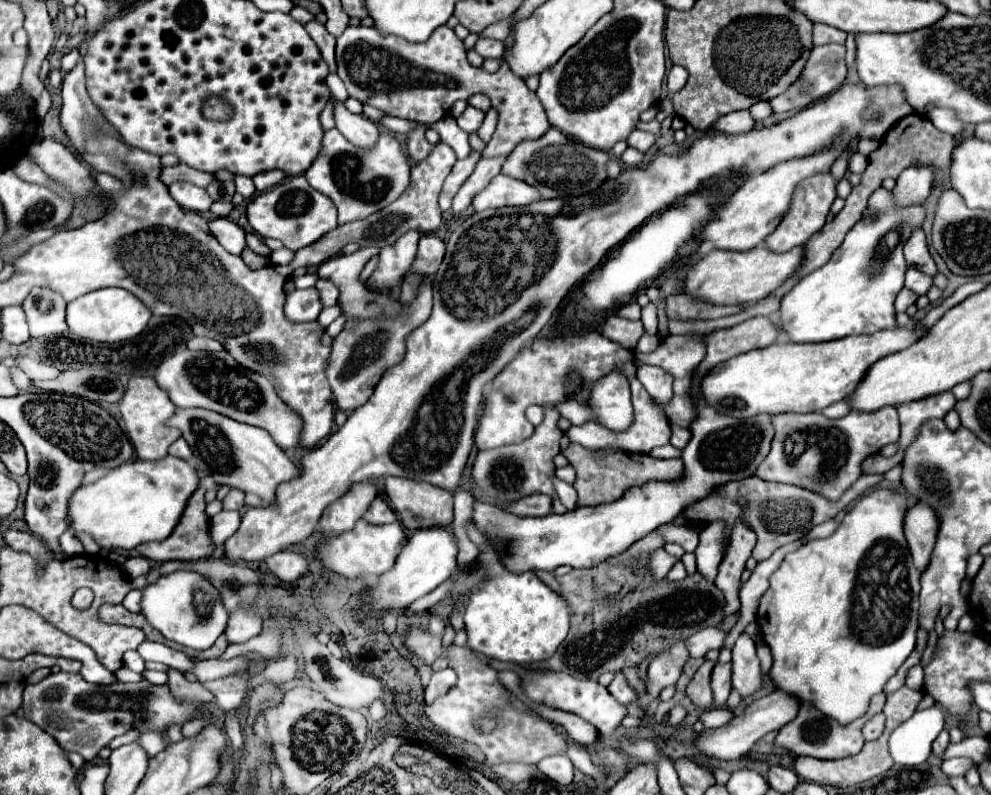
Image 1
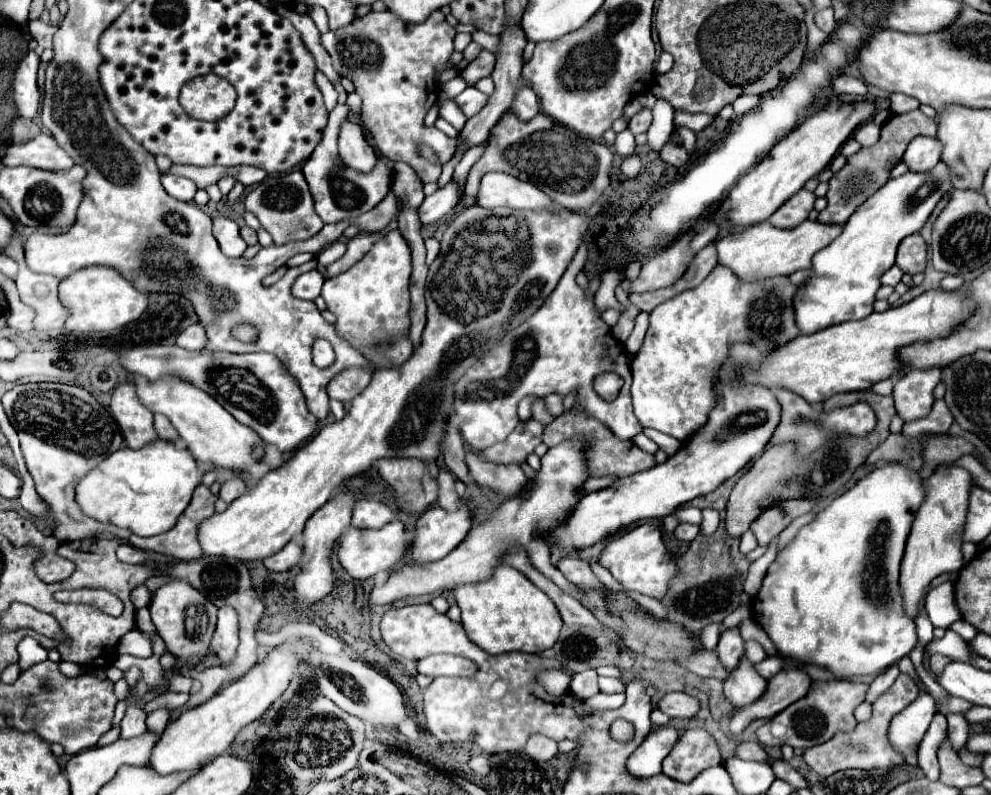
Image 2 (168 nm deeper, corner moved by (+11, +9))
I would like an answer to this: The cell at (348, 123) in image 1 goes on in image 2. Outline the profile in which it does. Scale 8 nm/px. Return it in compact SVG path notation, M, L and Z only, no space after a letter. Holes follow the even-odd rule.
M346 121L340 131L338 153L340 153L340 161L358 173L368 173L376 165L374 149L368 145L362 127L352 121Z

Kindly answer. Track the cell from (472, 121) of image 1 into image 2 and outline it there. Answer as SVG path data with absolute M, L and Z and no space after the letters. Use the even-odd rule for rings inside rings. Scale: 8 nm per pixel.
M466 87L454 101L460 105L460 109L464 111L466 117L472 117L472 115L476 115L486 105L488 95L484 95L476 87Z

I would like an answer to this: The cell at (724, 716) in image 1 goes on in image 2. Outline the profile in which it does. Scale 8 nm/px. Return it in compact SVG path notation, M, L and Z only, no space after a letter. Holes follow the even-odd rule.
M666 693L658 705L656 705L662 713L666 713L668 717L678 717L678 719L688 719L694 717L696 711L700 709L700 703L690 697L688 693Z

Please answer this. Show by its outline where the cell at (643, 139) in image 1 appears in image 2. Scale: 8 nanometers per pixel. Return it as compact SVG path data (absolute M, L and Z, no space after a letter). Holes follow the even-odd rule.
M644 107L644 109L640 109L640 111L630 119L628 129L630 129L634 135L638 135L638 133L646 133L648 127L650 127L650 123L652 123L652 109Z

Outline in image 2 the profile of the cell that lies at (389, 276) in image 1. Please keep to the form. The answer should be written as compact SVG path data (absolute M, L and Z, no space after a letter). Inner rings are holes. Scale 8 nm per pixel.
M398 229L388 231L360 263L350 267L346 273L326 279L322 287L322 297L328 311L336 315L336 333L350 343L352 349L360 353L362 347L384 345L394 337L404 337L410 331L410 247Z

